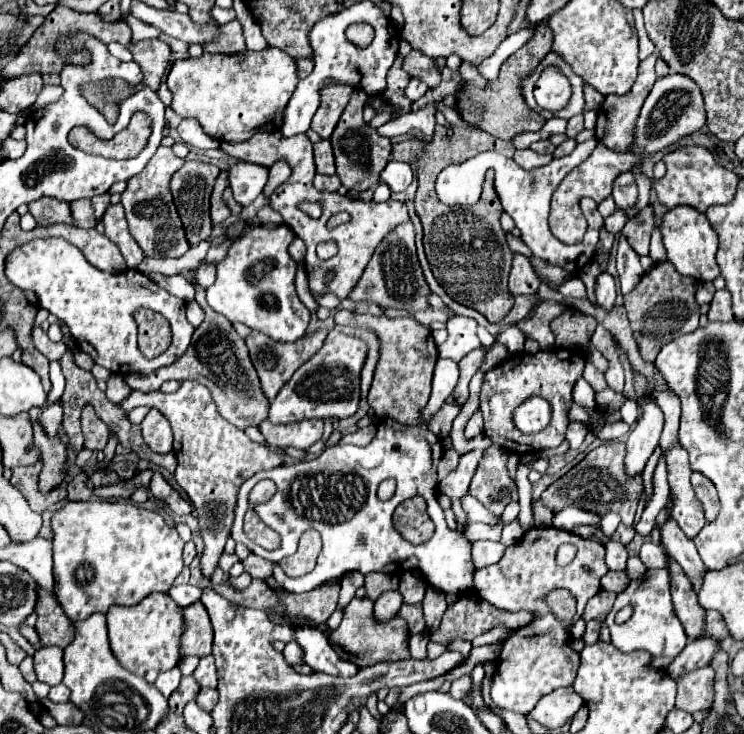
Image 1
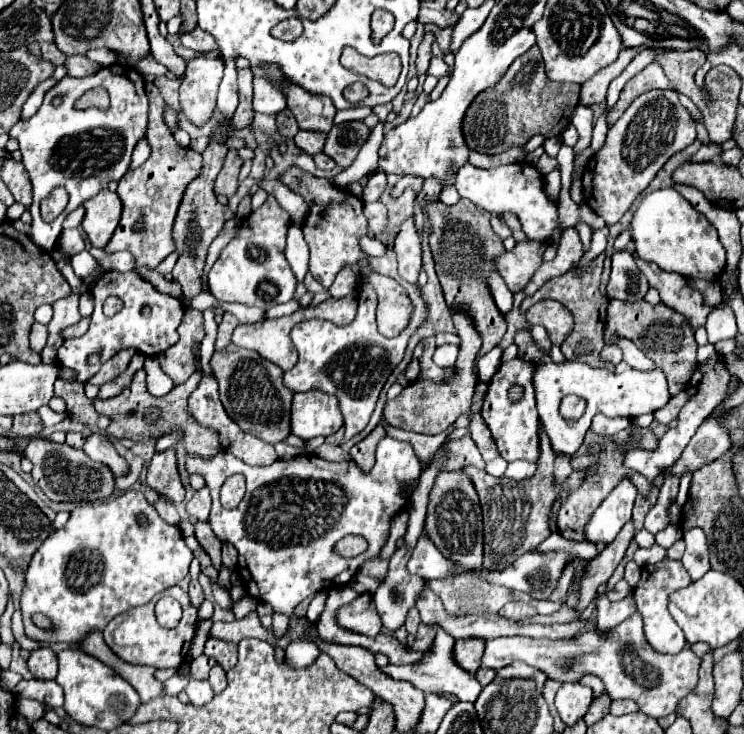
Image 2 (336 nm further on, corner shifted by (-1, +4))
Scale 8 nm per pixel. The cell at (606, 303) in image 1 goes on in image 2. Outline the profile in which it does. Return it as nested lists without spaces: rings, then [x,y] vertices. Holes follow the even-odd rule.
[[[616,338],[614,346],[618,346],[624,352],[624,362],[630,364],[632,368],[638,368],[638,370],[650,370],[650,368],[654,368],[650,358],[646,358],[644,352],[640,352],[634,342],[624,340],[624,338]]]

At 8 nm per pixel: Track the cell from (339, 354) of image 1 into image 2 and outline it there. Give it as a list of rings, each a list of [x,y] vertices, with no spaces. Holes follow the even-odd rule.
[[[388,246],[386,256],[370,258],[370,266],[384,276],[396,278],[406,288],[408,296],[412,298],[412,308],[414,308],[408,328],[396,338],[380,336],[378,328],[376,328],[376,294],[370,286],[360,284],[360,288],[358,288],[358,314],[352,324],[338,328],[332,322],[306,320],[306,322],[300,322],[292,328],[290,338],[298,350],[300,358],[292,370],[284,372],[284,386],[288,390],[292,390],[294,394],[308,392],[308,390],[320,390],[320,392],[336,396],[338,406],[344,416],[344,430],[346,430],[344,440],[350,440],[354,434],[364,430],[364,426],[368,424],[386,378],[396,368],[396,364],[404,358],[404,350],[406,350],[410,334],[422,324],[422,320],[426,316],[424,314],[426,302],[422,300],[418,286],[404,282],[398,276],[396,254],[394,254],[392,246]]]

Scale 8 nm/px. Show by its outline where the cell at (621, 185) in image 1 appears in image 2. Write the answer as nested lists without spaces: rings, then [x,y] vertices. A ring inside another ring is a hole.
[[[632,250],[632,254],[634,254],[634,260],[636,260],[638,268],[648,278],[648,284],[660,292],[660,298],[668,306],[672,306],[674,310],[680,310],[680,312],[688,314],[694,330],[698,326],[706,324],[706,316],[710,314],[712,308],[708,308],[708,306],[704,308],[702,306],[702,294],[696,292],[696,290],[692,290],[692,288],[688,288],[684,276],[674,274],[674,272],[666,272],[656,262],[644,262],[644,260],[640,260],[640,256],[636,254],[636,250]]]

